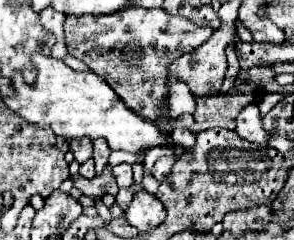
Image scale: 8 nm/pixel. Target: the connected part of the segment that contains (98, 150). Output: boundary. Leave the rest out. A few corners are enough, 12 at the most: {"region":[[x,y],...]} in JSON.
{"region":[[103,138],[93,142],[95,170],[107,166],[109,150]]}

